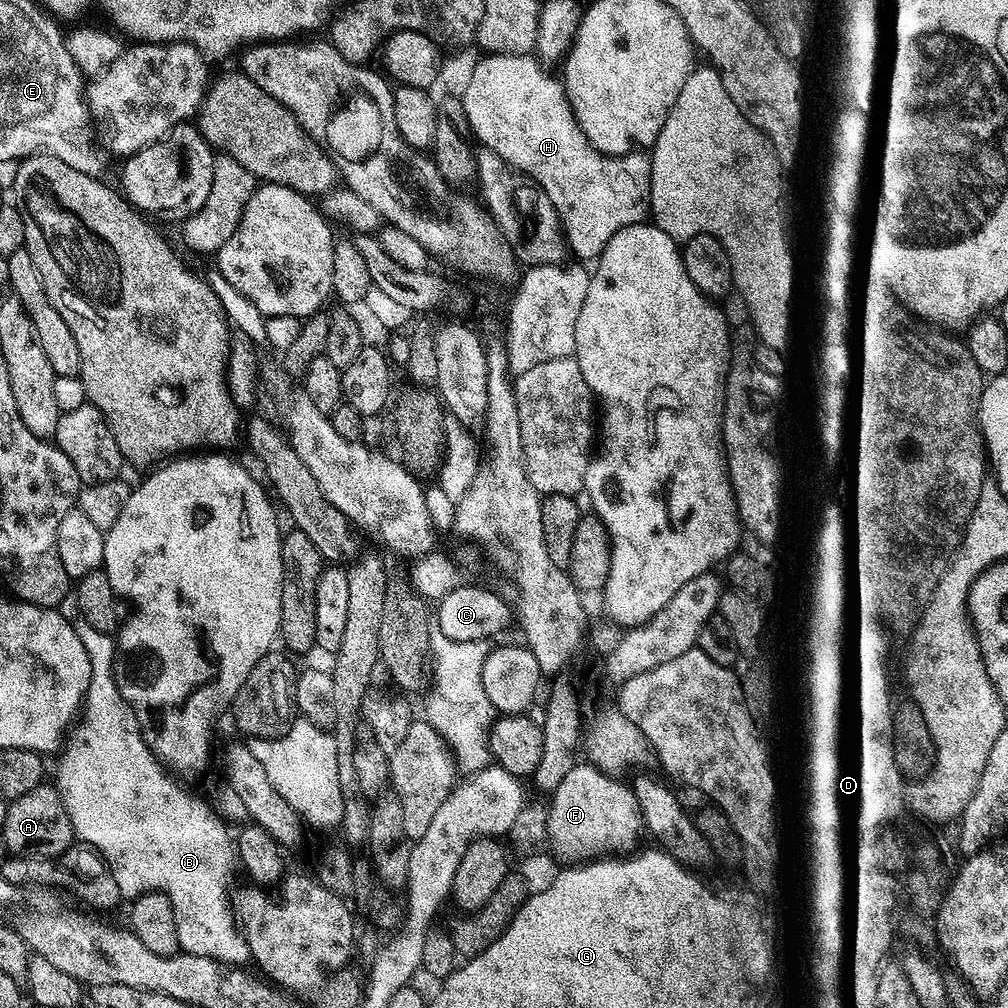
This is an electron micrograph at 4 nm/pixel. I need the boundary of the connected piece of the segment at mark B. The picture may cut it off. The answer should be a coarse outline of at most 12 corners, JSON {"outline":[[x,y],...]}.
{"outline":[[115,639],[55,780],[121,897],[167,892],[181,953],[248,956],[233,833],[148,748]]}

